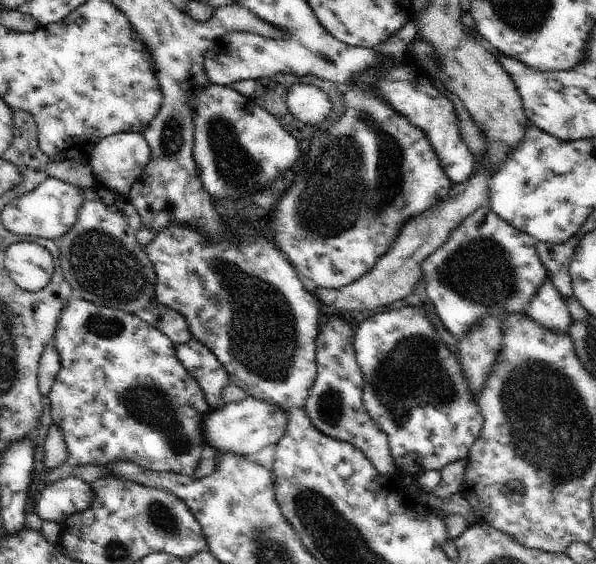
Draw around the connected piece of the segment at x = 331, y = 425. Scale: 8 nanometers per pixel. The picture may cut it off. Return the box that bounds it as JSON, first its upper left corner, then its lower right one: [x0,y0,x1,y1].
[306,315,398,476]

